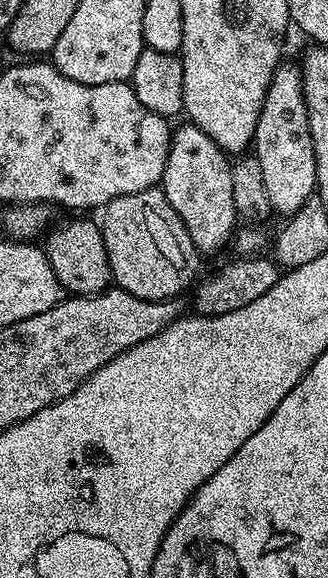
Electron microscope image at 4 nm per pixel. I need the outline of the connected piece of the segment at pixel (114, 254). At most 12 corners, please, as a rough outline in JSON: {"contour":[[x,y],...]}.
{"contour":[[162,189],[102,207],[118,289],[192,289],[201,255]]}

